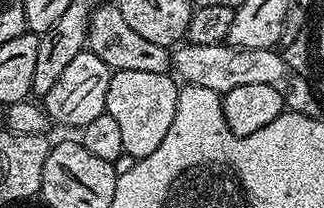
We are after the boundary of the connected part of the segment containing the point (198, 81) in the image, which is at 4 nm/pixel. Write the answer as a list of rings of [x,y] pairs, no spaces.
[[[186,42],[175,47],[172,52],[172,72],[179,81],[204,86],[219,94],[225,94],[228,90],[236,90],[236,86],[268,86],[269,84],[278,86],[287,79],[286,60],[278,53],[278,50],[238,48],[229,42],[216,46],[196,46]]]

